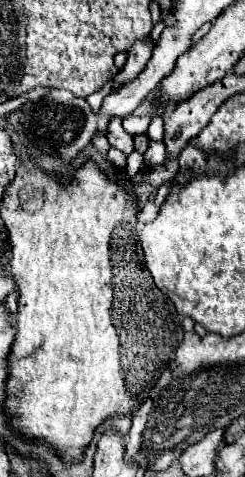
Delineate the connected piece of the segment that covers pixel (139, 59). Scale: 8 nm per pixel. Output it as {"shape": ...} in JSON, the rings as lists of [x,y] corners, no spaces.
{"shape":[[[150,35],[138,39],[132,49],[128,51],[128,61],[126,61],[126,67],[114,77],[114,91],[118,91],[118,87],[122,87],[122,83],[128,83],[132,81],[146,65],[146,61],[150,59],[152,55],[152,49],[154,49],[154,43],[150,39]]]}

